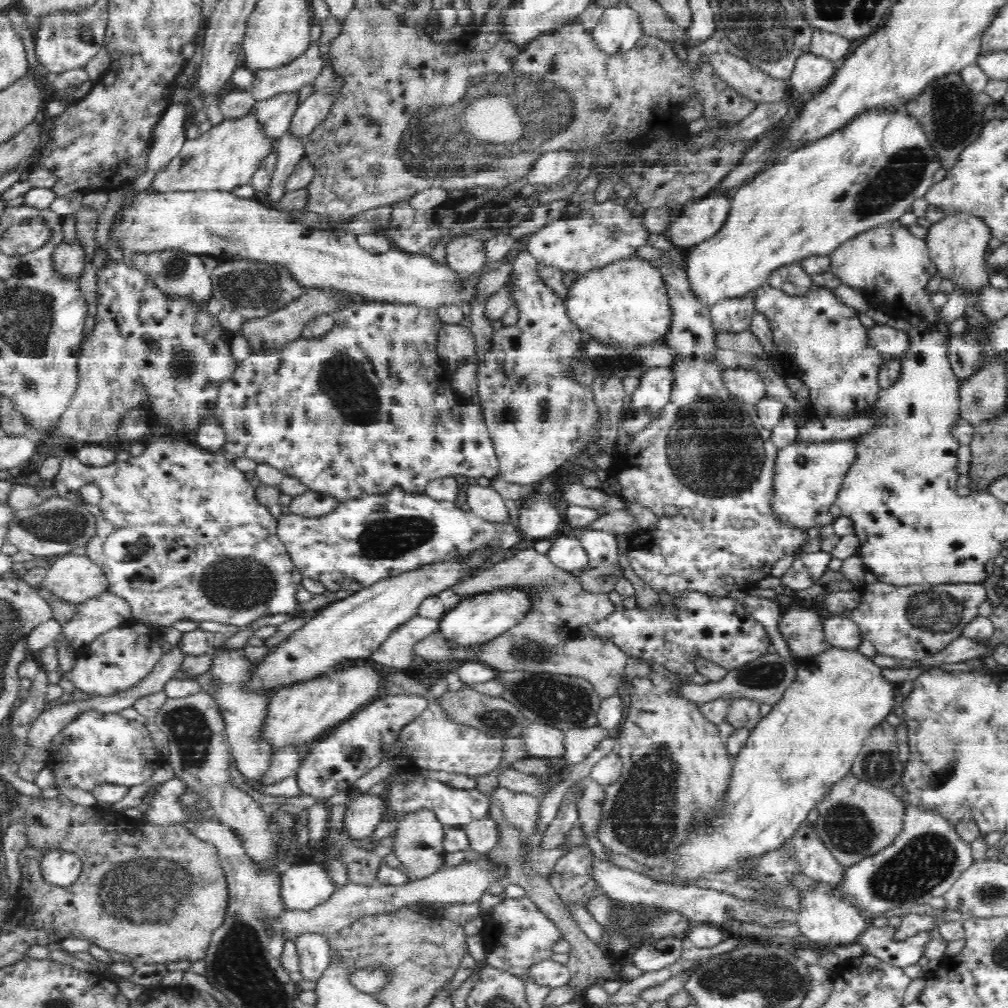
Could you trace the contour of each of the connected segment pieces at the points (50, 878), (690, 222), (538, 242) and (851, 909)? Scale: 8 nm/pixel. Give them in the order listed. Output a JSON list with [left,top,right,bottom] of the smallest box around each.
[[37,850,83,888],[664,194,730,249],[527,200,648,273],[797,883,870,948]]

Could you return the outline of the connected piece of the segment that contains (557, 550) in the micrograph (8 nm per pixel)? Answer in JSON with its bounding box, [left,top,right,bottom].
[547,535,594,575]

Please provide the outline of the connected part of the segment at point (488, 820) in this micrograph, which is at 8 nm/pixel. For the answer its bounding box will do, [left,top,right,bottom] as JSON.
[464,816,501,855]

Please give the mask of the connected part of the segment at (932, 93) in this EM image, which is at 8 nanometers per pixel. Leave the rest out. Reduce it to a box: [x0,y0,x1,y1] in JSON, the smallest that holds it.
[905,76,984,172]

